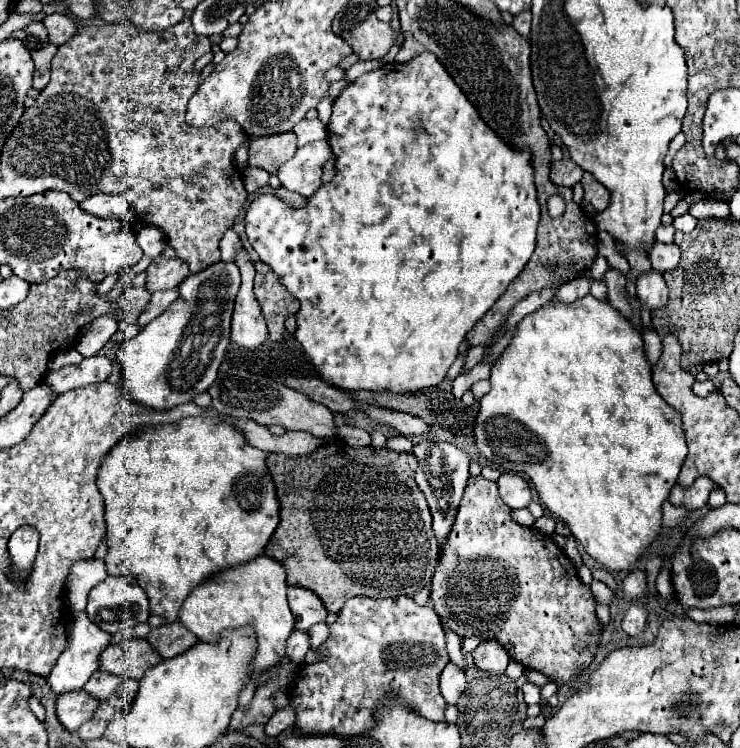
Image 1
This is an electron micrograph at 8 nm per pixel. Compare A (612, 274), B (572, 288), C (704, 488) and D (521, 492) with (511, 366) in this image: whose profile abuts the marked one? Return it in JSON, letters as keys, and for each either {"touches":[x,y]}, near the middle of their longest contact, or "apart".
{"A":{"touches":[617,310]},"B":{"touches":[570,304]},"C":{"touches":[670,491]},"D":{"touches":[518,474]}}

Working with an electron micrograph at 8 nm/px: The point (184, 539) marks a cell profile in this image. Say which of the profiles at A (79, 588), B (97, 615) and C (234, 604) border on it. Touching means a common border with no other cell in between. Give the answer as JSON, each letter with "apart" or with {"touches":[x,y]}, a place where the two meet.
{"A":{"touches":[105,567]},"B":{"touches":[139,587]},"C":{"touches":[210,579]}}

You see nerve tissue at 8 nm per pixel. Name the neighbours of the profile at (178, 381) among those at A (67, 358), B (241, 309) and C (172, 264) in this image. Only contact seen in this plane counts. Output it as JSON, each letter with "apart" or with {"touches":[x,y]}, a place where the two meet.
{"A":"apart","B":{"touches":[234,300]},"C":{"touches":[182,281]}}

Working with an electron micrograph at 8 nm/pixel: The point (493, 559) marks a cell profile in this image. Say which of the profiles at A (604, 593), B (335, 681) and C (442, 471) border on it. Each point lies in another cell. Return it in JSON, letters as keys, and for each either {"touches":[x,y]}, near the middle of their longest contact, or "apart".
{"A":{"touches":[592,593]},"B":{"touches":[437,614]},"C":{"touches":[456,515]}}

